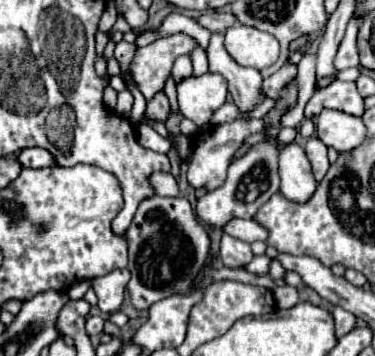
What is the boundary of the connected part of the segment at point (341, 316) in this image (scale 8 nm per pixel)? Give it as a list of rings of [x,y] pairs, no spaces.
[[[340,306],[332,308],[332,318],[334,318],[334,324],[336,324],[336,338],[342,338],[344,334],[348,334],[356,326],[356,316],[346,312]]]

